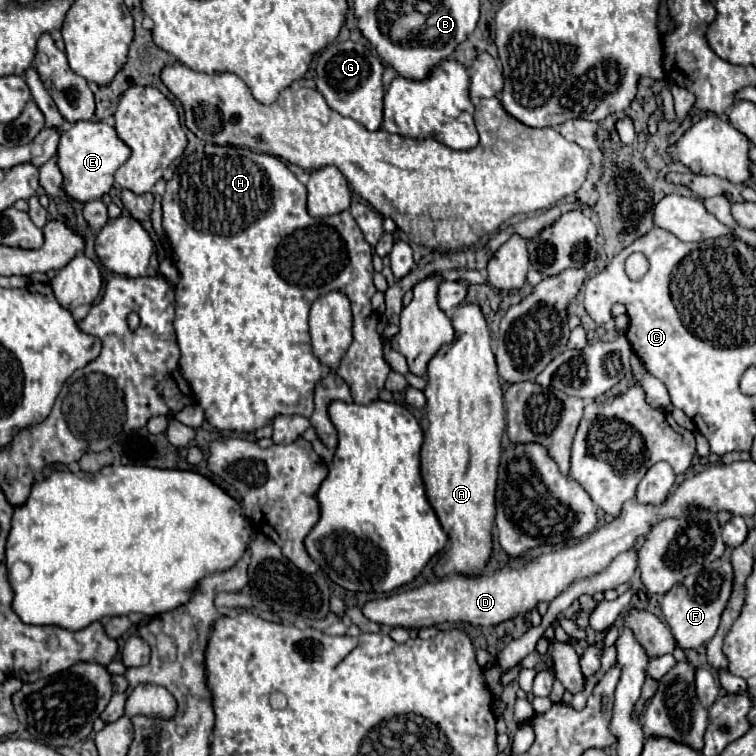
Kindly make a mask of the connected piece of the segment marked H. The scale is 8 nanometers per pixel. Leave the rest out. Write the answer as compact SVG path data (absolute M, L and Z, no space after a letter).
M203 144L177 162L173 178L167 182L163 228L173 250L173 264L181 276L175 286L173 322L181 350L179 368L213 428L253 432L279 414L311 416L315 382L329 374L329 366L313 354L307 314L317 294L325 294L331 288L343 292L355 308L353 344L337 366L337 374L351 384L357 404L377 400L391 366L383 358L377 316L371 314L371 296L377 292L371 284L373 252L347 210L321 220L313 218L305 210L303 184L277 156L235 146Z

